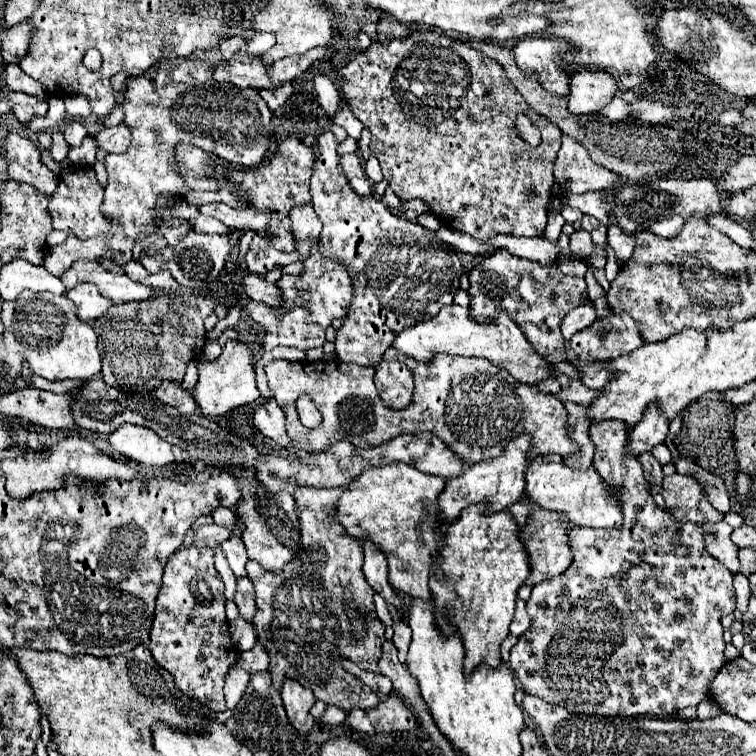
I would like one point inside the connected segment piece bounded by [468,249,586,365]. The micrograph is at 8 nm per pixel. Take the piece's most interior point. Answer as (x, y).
(537, 297)

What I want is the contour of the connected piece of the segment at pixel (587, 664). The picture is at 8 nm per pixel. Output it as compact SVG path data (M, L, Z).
M592 421L590 425L590 439L596 445L594 451L594 467L602 475L602 479L620 489L620 501L624 511L624 525L622 529L590 529L590 527L574 527L570 531L570 543L574 549L574 561L568 571L552 581L542 581L534 585L532 595L526 603L528 615L532 619L530 629L518 637L518 643L510 649L510 667L520 681L526 693L542 697L548 703L560 705L570 713L586 713L586 715L600 715L600 717L636 717L636 715L652 715L652 717L670 717L678 709L696 707L702 699L706 699L708 689L720 667L726 663L724 657L724 641L722 641L722 625L720 619L724 615L734 613L736 609L736 593L732 585L732 573L706 551L704 529L700 523L676 523L668 511L658 509L652 495L648 493L648 485L642 475L642 465L636 455L626 453L626 443L630 437L628 425L624 421Z

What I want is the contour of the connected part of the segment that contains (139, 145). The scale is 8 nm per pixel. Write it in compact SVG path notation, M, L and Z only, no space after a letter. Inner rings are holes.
M162 49L160 61L144 75L132 77L128 83L128 91L124 97L128 99L126 103L126 113L124 113L124 123L132 131L132 143L126 153L114 155L108 153L104 159L106 171L108 171L108 185L104 189L104 203L102 203L102 213L112 219L112 237L96 237L96 239L78 239L78 237L68 237L64 243L50 247L48 253L44 255L44 267L52 275L66 273L74 261L80 259L90 259L96 261L100 257L108 257L114 263L124 263L132 259L132 249L138 241L138 237L150 237L156 235L160 237L160 227L156 225L156 219L162 219L160 213L174 209L178 201L182 201L184 193L188 193L188 185L180 173L180 167L176 163L176 145L178 143L190 143L196 147L202 147L204 151L214 153L216 157L228 161L228 163L240 163L240 167L258 167L270 147L270 119L272 113L264 99L258 95L256 89L240 89L236 85L228 83L218 83L212 81L212 69L216 69L214 63L210 61L192 61L192 59L182 59L182 57L172 57L172 49ZM160 197L168 197L166 205L158 205Z

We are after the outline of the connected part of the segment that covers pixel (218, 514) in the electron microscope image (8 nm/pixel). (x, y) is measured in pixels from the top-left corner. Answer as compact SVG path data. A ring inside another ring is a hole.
M218 507L211 515L216 525L224 525L224 527L232 529L232 523L234 523L234 513L232 510L226 507ZM226 513L230 513L230 515L226 515Z

